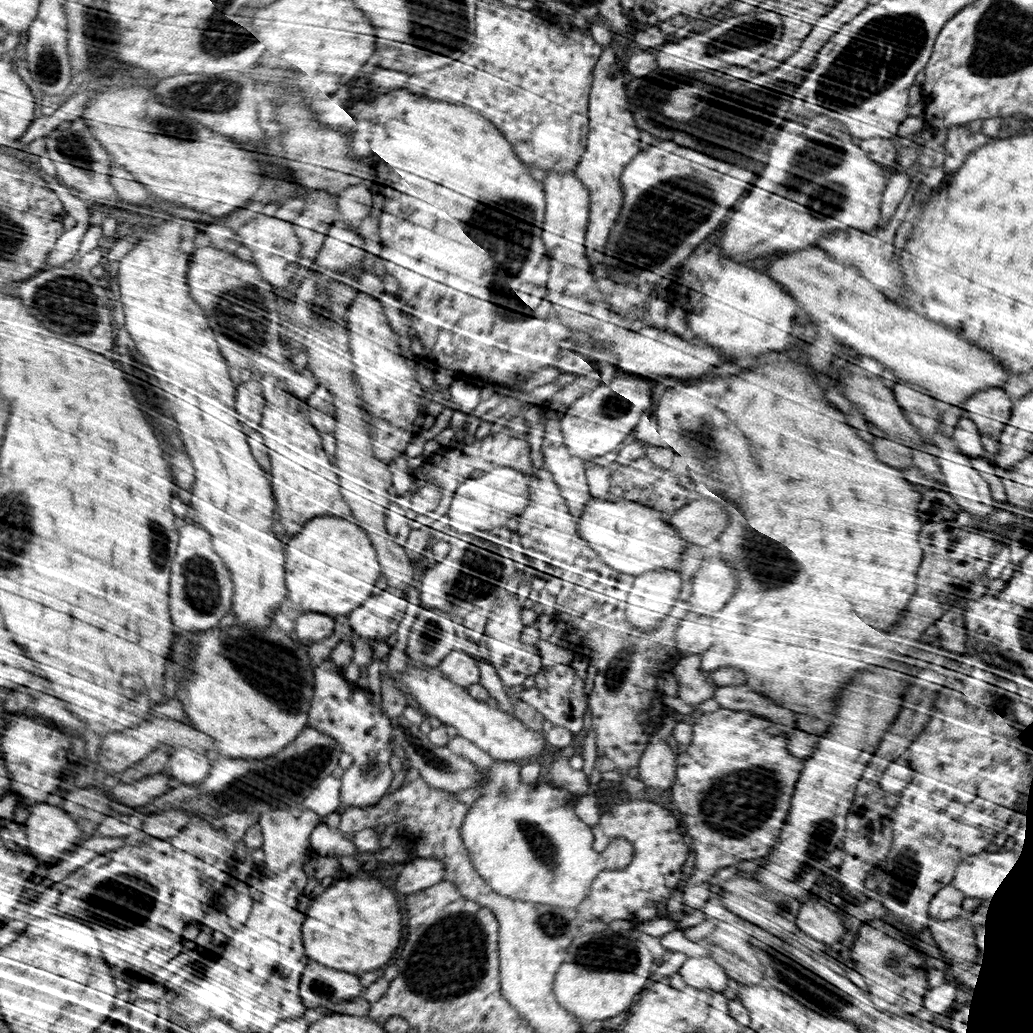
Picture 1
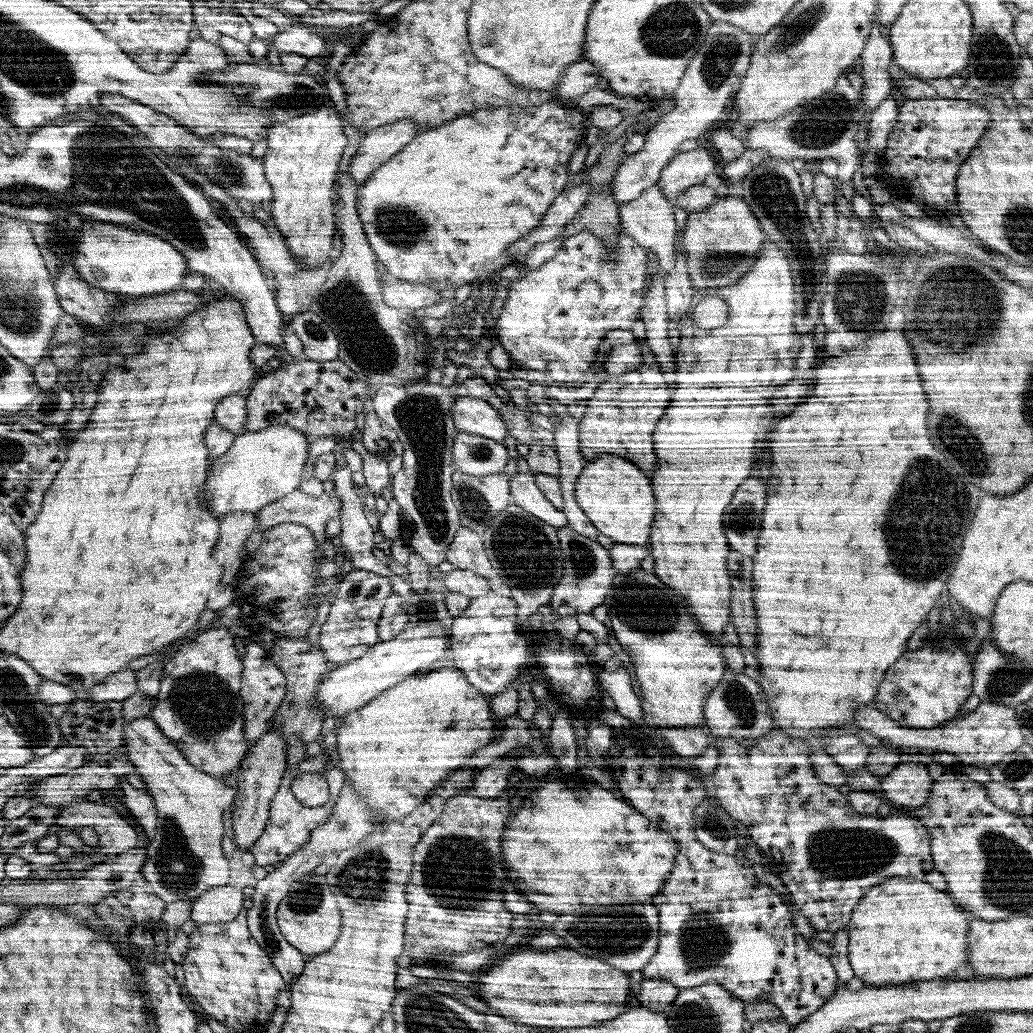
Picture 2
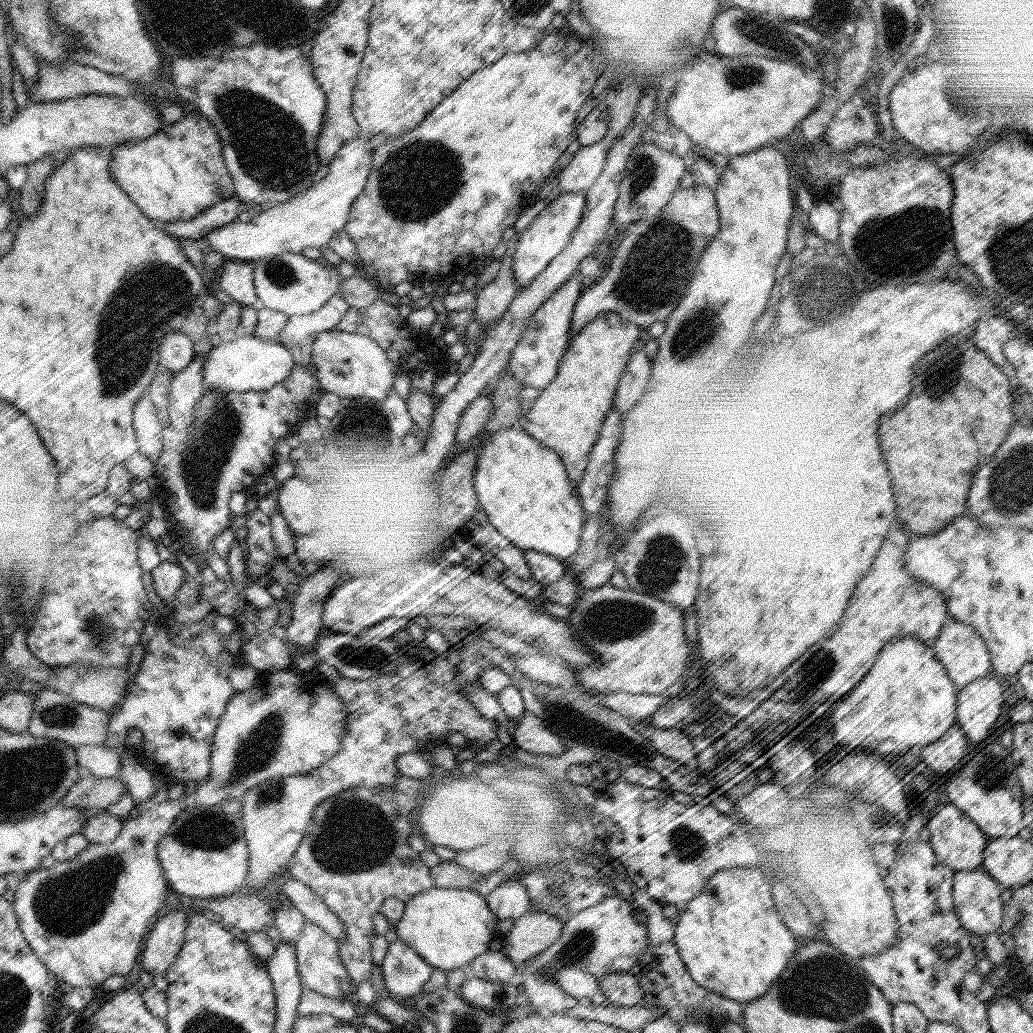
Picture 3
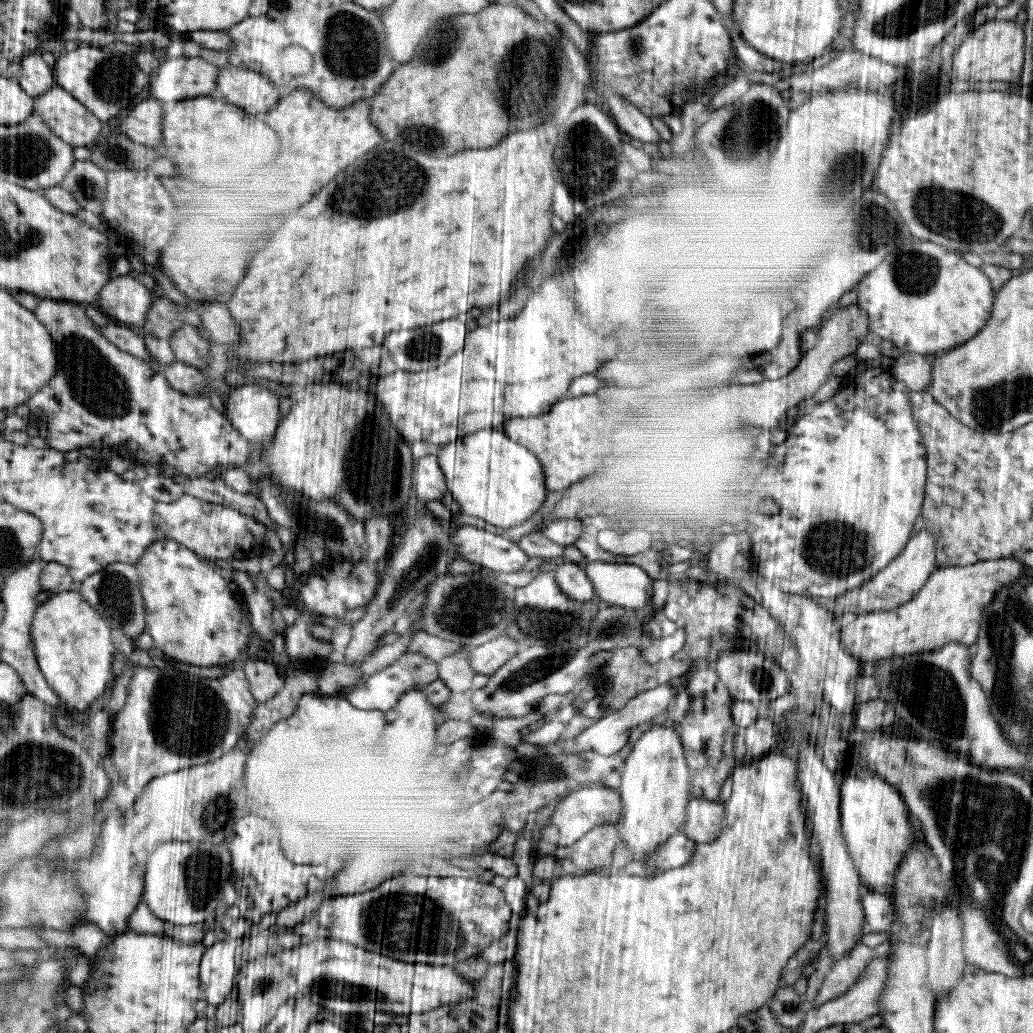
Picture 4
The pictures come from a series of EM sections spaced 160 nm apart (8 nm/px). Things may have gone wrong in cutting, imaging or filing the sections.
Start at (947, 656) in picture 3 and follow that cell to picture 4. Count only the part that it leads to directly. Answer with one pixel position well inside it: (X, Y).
(243, 89)

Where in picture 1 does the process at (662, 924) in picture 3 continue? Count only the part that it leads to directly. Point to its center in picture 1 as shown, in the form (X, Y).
(143, 1016)

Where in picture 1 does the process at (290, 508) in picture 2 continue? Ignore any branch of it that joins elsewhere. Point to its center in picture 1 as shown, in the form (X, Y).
(695, 635)

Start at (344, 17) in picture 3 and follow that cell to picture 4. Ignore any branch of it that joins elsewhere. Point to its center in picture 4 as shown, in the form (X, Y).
(948, 607)

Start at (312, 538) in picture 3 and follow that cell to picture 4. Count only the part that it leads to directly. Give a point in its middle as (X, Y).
(516, 689)

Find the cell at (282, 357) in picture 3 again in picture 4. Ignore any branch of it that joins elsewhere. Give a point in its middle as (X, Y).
(655, 787)

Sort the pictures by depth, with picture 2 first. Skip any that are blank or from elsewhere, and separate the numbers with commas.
2, 4, 1, 3

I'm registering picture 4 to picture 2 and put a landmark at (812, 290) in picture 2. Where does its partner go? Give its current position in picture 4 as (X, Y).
(602, 217)

